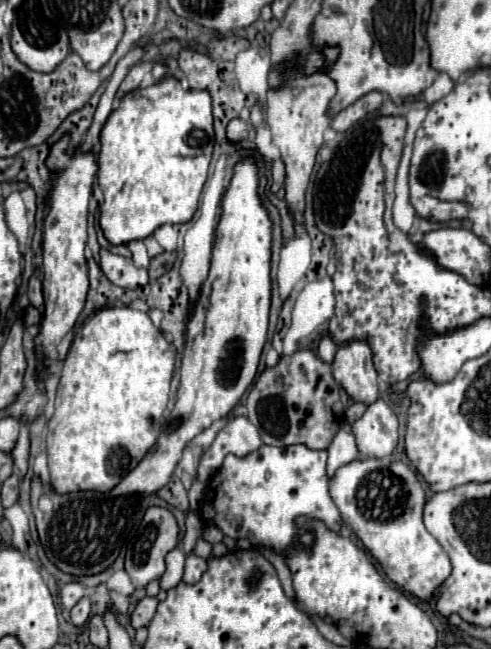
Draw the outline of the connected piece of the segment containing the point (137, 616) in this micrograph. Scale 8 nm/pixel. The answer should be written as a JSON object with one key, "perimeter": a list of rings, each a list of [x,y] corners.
{"perimeter":[[[144,597],[144,599],[140,599],[138,605],[136,605],[136,609],[134,609],[134,613],[132,613],[132,617],[130,617],[132,619],[132,627],[134,629],[146,627],[152,621],[154,613],[156,613],[156,605],[158,605],[156,597]]]}

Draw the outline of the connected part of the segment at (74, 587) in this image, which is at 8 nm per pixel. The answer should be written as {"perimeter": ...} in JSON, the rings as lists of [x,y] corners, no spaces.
{"perimeter":[[[70,581],[60,589],[60,599],[66,609],[72,609],[82,595],[84,595],[84,585],[80,585],[76,581]]]}

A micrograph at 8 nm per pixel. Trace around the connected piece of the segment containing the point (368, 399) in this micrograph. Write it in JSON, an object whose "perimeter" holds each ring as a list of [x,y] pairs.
{"perimeter":[[[350,341],[338,347],[332,363],[334,379],[354,401],[366,405],[378,399],[378,373],[372,363],[372,349],[366,341]]]}

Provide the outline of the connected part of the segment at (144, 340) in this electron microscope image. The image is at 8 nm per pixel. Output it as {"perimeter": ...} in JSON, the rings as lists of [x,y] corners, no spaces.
{"perimeter":[[[104,307],[100,311],[96,311],[84,325],[82,329],[74,335],[72,347],[66,355],[66,359],[62,361],[62,373],[60,373],[60,383],[58,383],[58,391],[56,391],[56,403],[54,403],[54,415],[48,421],[48,467],[50,467],[50,479],[52,479],[52,487],[56,493],[72,493],[72,491],[110,491],[112,487],[116,487],[116,483],[128,473],[132,471],[132,467],[136,467],[136,463],[140,463],[140,459],[146,455],[146,451],[156,443],[156,437],[160,433],[162,427],[162,417],[168,405],[168,397],[170,397],[170,379],[174,373],[174,351],[170,349],[168,341],[164,343],[164,335],[160,329],[156,329],[148,317],[148,313],[142,311],[134,311],[132,307]]]}

